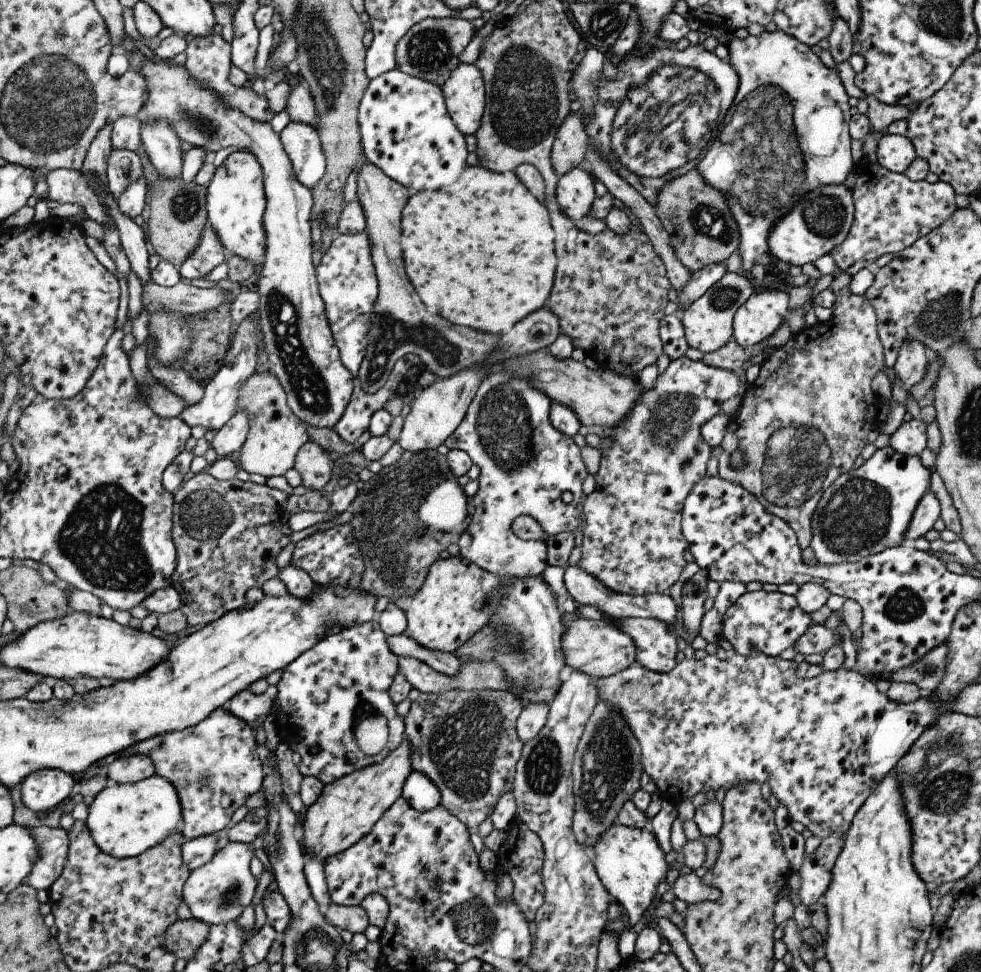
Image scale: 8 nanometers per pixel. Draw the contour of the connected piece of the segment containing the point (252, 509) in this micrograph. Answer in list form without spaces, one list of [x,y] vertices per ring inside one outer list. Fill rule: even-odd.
[[[202,470],[199,473],[195,473],[194,476],[188,480],[183,481],[179,490],[172,494],[172,527],[170,533],[176,550],[176,562],[172,577],[170,578],[170,586],[173,587],[180,596],[178,609],[185,617],[186,624],[189,624],[189,626],[193,626],[194,624],[195,626],[208,625],[229,611],[240,609],[245,606],[243,598],[245,598],[245,592],[247,592],[249,588],[261,588],[264,582],[276,576],[277,569],[275,564],[273,564],[275,555],[281,550],[282,546],[285,546],[285,544],[289,542],[290,529],[287,525],[288,515],[284,510],[287,497],[288,496],[284,492],[281,492],[281,490],[269,488],[265,484],[258,485],[250,481],[240,481],[236,478],[220,481],[213,478],[209,473],[203,473]]]

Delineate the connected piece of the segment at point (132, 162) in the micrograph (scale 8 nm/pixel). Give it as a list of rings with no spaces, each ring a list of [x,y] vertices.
[[[113,149],[106,164],[106,190],[116,201],[129,185],[142,176],[141,163],[133,151]]]

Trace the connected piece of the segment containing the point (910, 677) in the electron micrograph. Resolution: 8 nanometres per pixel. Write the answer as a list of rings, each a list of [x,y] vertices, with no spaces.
[[[945,643],[938,644],[912,664],[897,669],[886,680],[896,683],[913,683],[921,692],[931,694],[941,682],[948,663],[948,648]]]

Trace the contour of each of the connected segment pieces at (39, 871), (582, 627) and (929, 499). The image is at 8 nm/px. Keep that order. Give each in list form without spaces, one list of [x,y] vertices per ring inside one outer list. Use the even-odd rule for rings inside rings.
[[[45,825],[29,827],[28,831],[36,843],[37,854],[24,882],[35,890],[47,891],[65,864],[68,834],[61,827]]]
[[[577,617],[571,621],[560,636],[560,649],[564,657],[564,664],[571,666],[588,677],[598,679],[621,672],[632,664],[636,655],[635,647],[629,635],[621,632],[612,620],[599,620]]]
[[[927,491],[917,503],[908,527],[904,532],[905,544],[911,544],[915,538],[923,536],[927,530],[931,530],[933,522],[940,515],[939,503],[937,496]]]

